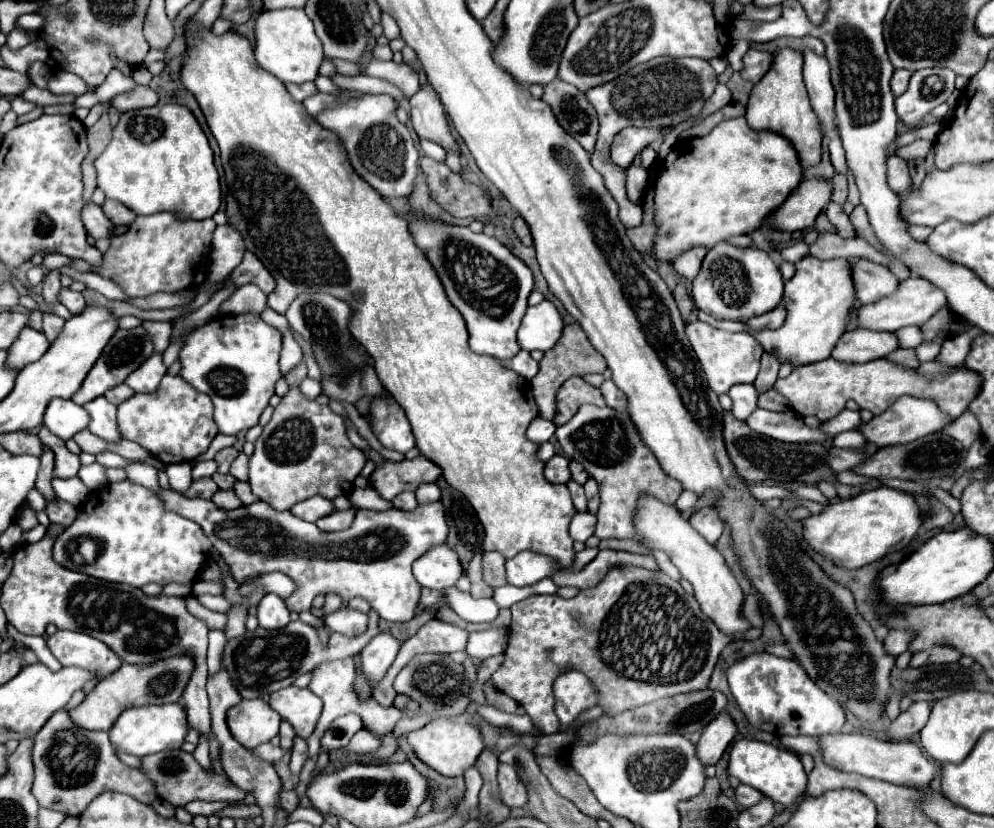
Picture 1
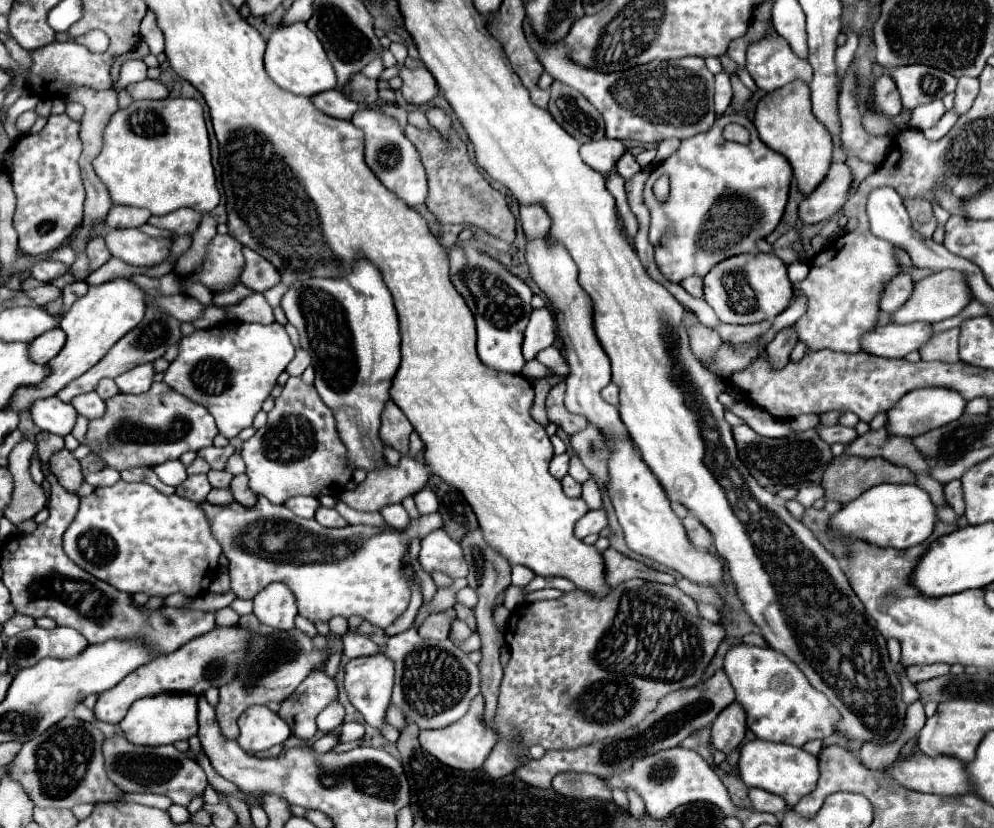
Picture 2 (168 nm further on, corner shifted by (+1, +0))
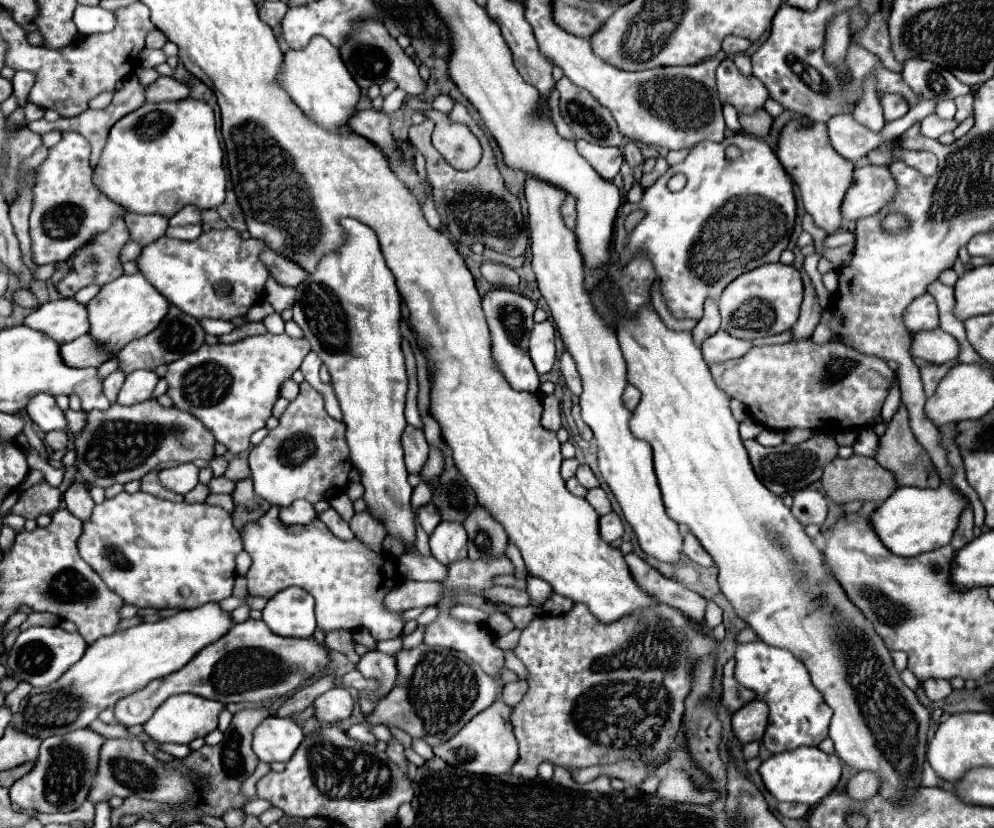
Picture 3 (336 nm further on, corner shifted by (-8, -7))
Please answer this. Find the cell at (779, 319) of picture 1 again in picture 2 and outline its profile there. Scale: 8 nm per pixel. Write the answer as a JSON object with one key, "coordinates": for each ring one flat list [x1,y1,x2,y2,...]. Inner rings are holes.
{"coordinates":[[761,321,755,325,721,325,717,327,721,339,733,341,733,343,743,343,743,341,753,341,761,333,765,333,771,327,771,321]]}

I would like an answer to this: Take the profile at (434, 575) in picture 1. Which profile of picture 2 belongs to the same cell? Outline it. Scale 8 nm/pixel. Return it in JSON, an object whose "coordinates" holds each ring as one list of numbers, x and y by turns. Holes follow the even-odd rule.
{"coordinates":[[443,529,429,533,421,541,419,563,429,575,431,571,443,571,451,579,467,575,467,563,459,543,455,543]]}

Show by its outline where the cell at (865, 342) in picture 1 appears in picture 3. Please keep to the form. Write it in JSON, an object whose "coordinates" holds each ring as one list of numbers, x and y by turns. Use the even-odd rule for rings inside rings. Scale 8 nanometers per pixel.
{"coordinates":[[936,328,936,330,922,330,916,332,910,348,912,356,918,356,922,360,934,362,934,364,946,364,952,360,958,360,960,344,954,336,948,332]]}

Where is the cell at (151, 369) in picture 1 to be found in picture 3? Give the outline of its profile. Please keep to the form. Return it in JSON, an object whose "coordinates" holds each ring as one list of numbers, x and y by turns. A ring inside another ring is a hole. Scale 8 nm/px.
{"coordinates":[[136,370,136,372,128,374,116,402,122,406,130,406,130,404,138,404,138,402,148,400,152,396,158,380,160,378,150,370]]}

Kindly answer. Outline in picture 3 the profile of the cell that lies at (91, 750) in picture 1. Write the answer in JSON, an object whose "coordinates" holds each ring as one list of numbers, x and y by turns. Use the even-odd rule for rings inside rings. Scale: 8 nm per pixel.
{"coordinates":[[88,728,74,730,62,736,46,738,40,746,40,756,32,772,22,776,10,788,12,804,26,812,70,812,76,810,90,792,90,782,96,774,98,754,104,738]]}

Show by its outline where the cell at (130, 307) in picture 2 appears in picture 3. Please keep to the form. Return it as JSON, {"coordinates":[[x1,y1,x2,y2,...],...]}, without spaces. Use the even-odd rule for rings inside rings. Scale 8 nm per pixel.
{"coordinates":[[142,272,124,274,116,278,114,282,106,284,100,290,100,294,94,300,90,300,88,304,90,336,102,346,108,346,108,350,118,352,128,342,152,332,162,322,162,318,168,314,168,306,170,302,152,284,148,284]]}

